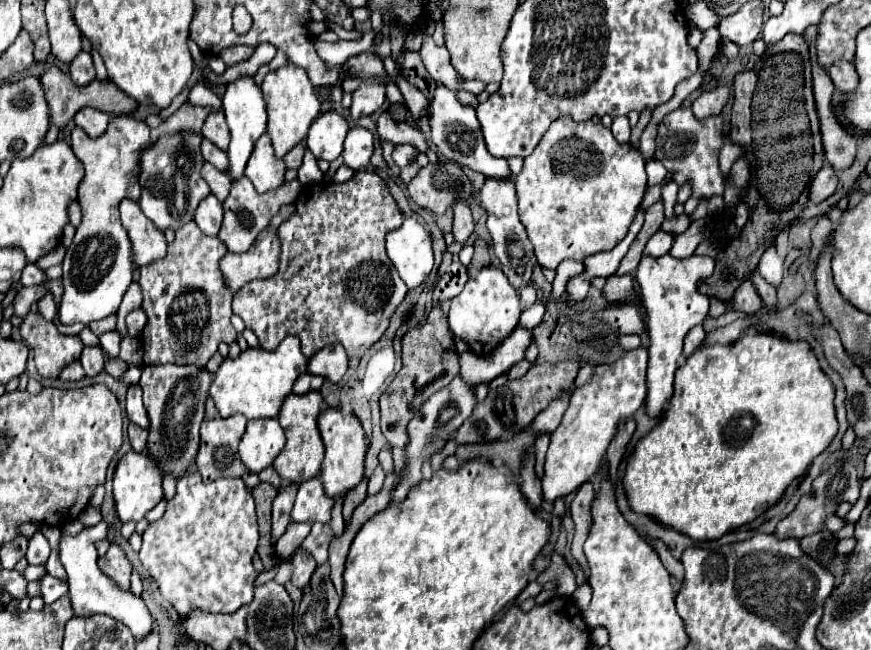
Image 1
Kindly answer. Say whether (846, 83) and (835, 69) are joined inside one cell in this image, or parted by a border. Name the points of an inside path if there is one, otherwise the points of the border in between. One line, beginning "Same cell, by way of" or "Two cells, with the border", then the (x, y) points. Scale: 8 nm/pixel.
Same cell, by way of (837, 80)

